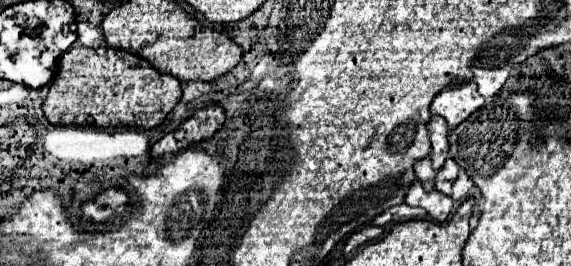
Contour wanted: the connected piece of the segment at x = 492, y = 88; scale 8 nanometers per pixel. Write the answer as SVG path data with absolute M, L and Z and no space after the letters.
M473 66L471 72L473 72L473 82L479 86L479 94L485 98L497 94L509 76L507 68L477 68L477 66Z

